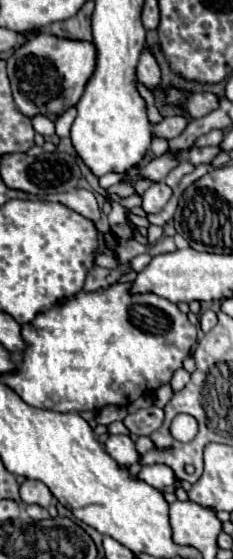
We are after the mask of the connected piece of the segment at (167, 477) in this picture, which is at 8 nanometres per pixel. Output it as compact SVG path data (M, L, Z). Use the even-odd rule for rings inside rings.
M156 464L156 466L144 466L138 474L140 480L144 480L146 484L162 490L162 488L168 488L172 484L178 482L176 474L172 474L172 468L170 466L164 466L164 464Z

